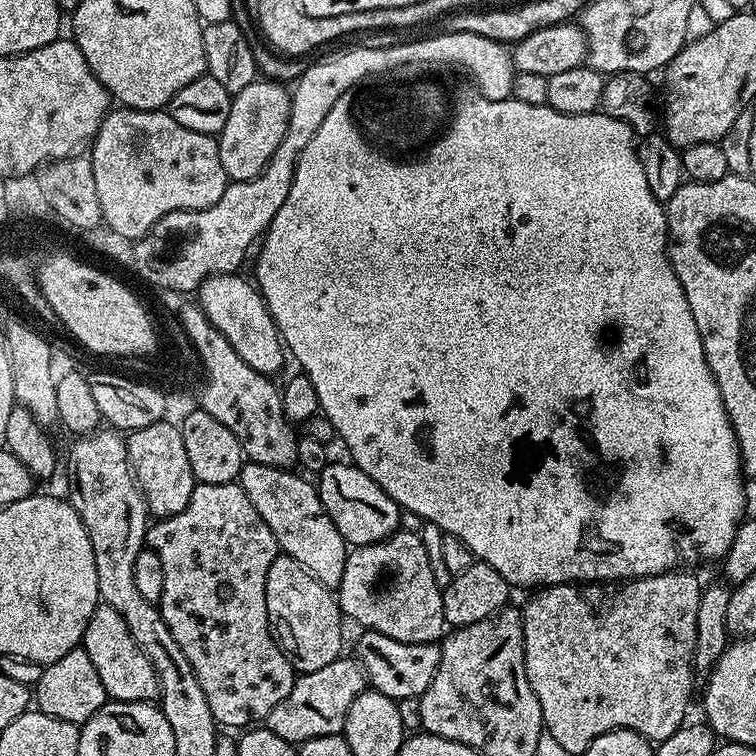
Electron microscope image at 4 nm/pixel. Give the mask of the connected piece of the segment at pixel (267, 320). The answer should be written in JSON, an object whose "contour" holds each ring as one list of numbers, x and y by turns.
{"contour":[[223,272,202,281,198,289,199,296,198,306,206,318,210,318,212,325,226,336,226,342,238,350,238,358,262,375,275,377,275,372,284,364,284,356,286,360,286,349,276,329,276,319,264,305,255,283,251,279,243,280,236,272]]}

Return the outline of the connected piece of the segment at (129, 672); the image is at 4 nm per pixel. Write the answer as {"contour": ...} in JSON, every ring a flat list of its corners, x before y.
{"contour":[[101,603,94,610,86,626,82,647,86,654,90,654,90,662,94,662,94,670,98,670,98,678,102,678,102,686,106,686,109,698,126,702,152,702,159,697,160,683,154,666,138,642,134,642,130,630,126,630,126,622,122,622,122,614,118,614,118,610,106,603]]}

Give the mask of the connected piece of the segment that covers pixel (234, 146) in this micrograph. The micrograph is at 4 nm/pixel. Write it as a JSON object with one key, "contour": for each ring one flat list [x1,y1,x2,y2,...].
{"contour":[[258,78,246,90,235,93,230,106,230,118,219,134,222,170,226,170,229,181,254,178,266,166,270,154,278,150,278,142,286,134,290,118,292,97,285,85,275,80]]}

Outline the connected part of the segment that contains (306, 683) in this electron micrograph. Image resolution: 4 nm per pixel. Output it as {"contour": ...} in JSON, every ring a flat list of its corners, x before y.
{"contour":[[355,658,335,660,330,662,330,666,322,666,322,670,297,675,290,694,286,694,286,698,282,698,282,702,270,710,266,726,278,734,278,738,293,746,299,746,310,738,341,735,350,702,354,702,354,698,365,691,366,677,360,661]]}

